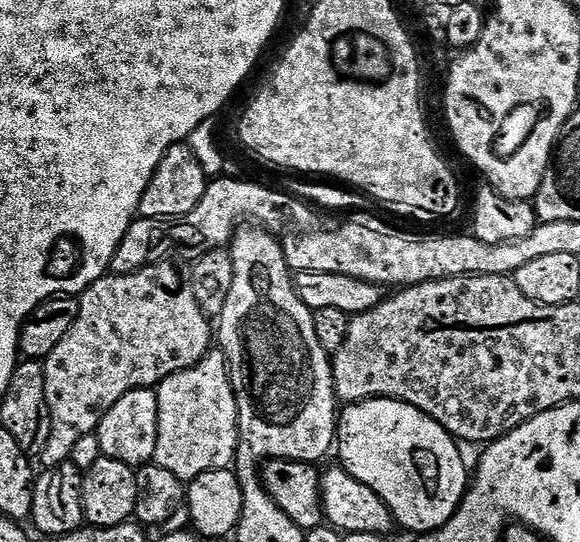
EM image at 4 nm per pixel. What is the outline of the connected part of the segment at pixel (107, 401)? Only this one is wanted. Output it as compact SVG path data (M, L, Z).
M159 262L150 264L147 268L136 270L132 274L124 274L116 276L107 274L95 283L91 284L85 292L81 293L78 300L78 317L76 322L72 322L72 330L68 330L68 334L64 334L64 339L60 342L60 346L56 346L56 350L52 350L52 354L48 354L44 361L44 390L48 398L48 410L50 411L50 433L48 434L48 442L44 446L40 457L40 463L43 469L49 470L58 467L59 464L65 464L69 461L72 450L76 447L76 442L80 442L80 438L84 438L84 434L89 432L97 432L98 424L104 418L104 414L108 414L108 410L112 410L112 406L116 406L116 402L120 402L120 398L124 398L124 394L128 394L137 388L154 388L162 383L167 376L173 372L179 372L185 368L196 366L196 362L200 362L200 358L204 358L206 353L212 348L212 320L202 312L200 306L196 302L192 290L190 289L187 277L178 273L178 268L174 262Z

